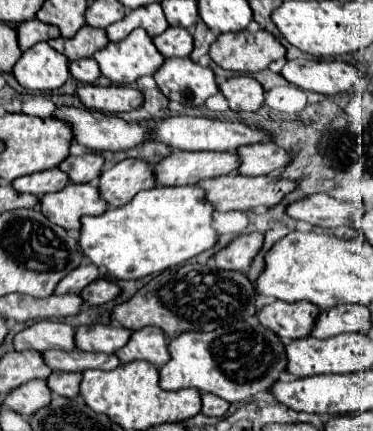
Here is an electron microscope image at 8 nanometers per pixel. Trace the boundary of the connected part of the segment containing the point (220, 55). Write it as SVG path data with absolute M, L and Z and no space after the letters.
M238 31L224 33L210 45L212 61L222 69L236 73L258 73L264 71L272 61L284 59L286 49L268 31Z

